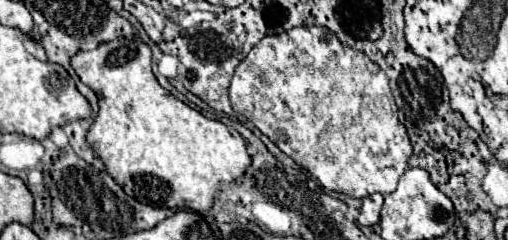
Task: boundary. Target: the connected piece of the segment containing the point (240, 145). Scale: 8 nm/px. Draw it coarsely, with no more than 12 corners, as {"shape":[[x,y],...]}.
{"shape":[[142,41],[78,51],[86,141],[126,195],[212,207],[250,155],[152,73]]}

